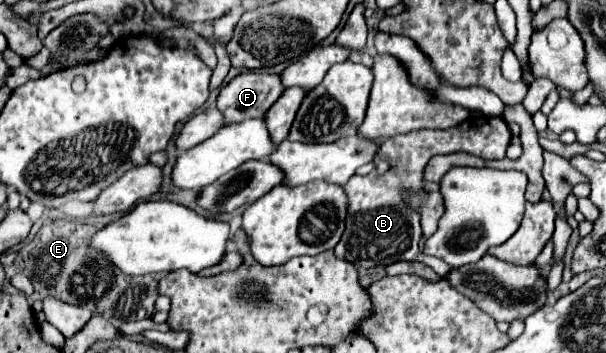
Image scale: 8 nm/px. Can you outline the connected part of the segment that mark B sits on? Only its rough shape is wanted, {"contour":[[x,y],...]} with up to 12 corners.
{"contour":[[468,117],[384,141],[376,169],[344,185],[336,257],[364,269],[418,261],[418,213],[434,155],[504,159],[504,119]]}

